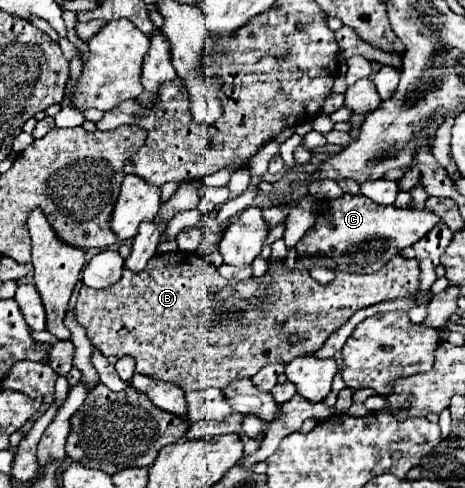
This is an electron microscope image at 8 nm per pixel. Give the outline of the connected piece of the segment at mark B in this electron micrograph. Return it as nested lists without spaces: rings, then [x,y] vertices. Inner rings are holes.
[[[175,251],[155,255],[143,273],[123,269],[123,277],[107,289],[83,285],[75,313],[77,321],[87,329],[91,343],[105,357],[129,355],[135,359],[135,373],[175,383],[187,393],[207,387],[223,389],[237,377],[253,377],[269,363],[287,365],[303,353],[315,353],[355,311],[381,301],[415,295],[417,279],[417,261],[401,255],[395,255],[373,275],[335,273],[335,279],[327,285],[317,283],[299,261],[295,269],[287,269],[287,265],[279,261],[271,263],[261,279],[249,279],[237,285],[237,295],[243,301],[241,307],[257,313],[257,319],[251,319],[251,323],[223,319],[215,325],[201,325],[197,299],[203,297],[205,289],[225,289],[227,283],[199,253]],[[251,333],[253,349],[247,349],[245,345]],[[293,333],[303,337],[299,345],[287,341]]]

